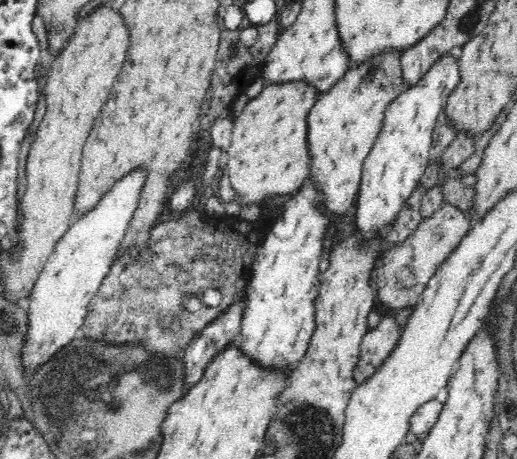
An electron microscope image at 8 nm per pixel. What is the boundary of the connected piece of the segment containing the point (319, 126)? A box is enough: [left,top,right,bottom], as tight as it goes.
[305,57,406,215]

